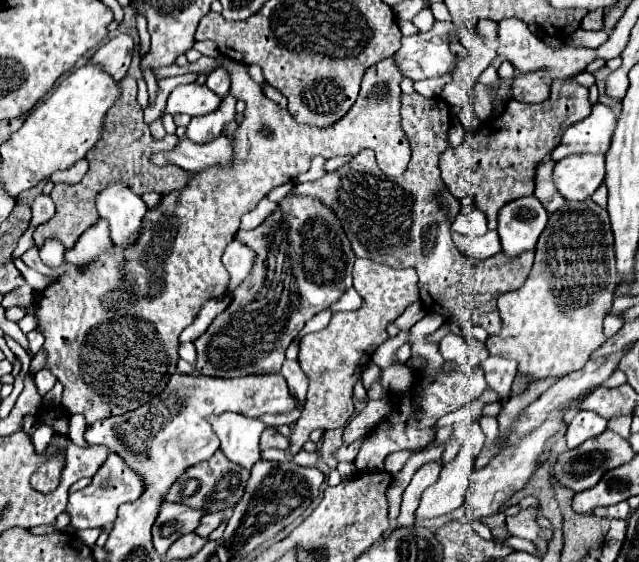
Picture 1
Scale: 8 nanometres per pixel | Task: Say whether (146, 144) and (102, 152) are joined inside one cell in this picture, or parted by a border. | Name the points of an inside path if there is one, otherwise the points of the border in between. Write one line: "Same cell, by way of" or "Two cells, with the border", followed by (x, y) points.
Same cell, by way of (119, 148)

